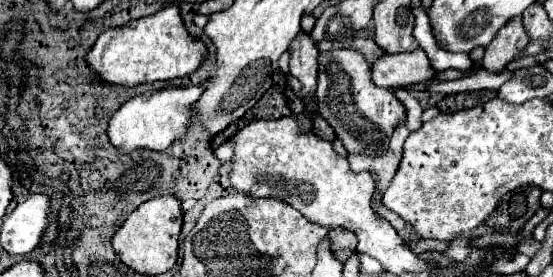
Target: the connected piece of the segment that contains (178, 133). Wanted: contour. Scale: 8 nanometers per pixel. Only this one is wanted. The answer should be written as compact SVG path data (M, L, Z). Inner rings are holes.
M188 86L188 88L164 88L154 92L144 92L132 100L128 100L110 120L108 136L110 142L122 150L132 152L136 148L148 150L166 150L176 140L182 140L190 128L194 102L204 92L204 86Z

